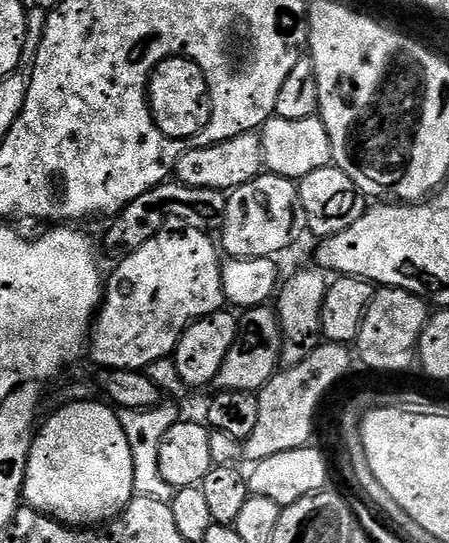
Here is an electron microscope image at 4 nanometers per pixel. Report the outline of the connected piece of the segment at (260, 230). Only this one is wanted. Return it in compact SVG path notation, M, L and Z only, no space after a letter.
M264 171L250 183L231 190L227 198L224 225L218 230L218 241L229 258L275 258L276 253L295 243L300 229L302 233L304 212L300 190L291 177L279 177L277 173Z

